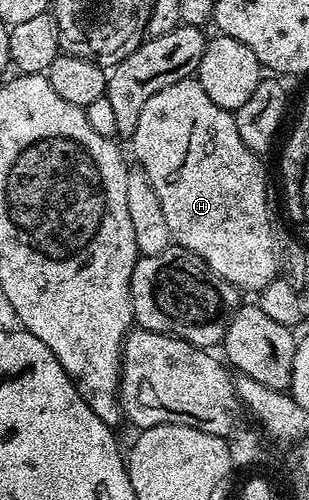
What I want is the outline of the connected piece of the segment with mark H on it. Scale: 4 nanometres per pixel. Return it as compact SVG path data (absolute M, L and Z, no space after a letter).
M196 77L184 78L175 84L167 84L163 92L155 92L147 104L143 104L143 112L139 112L139 124L135 124L135 132L131 139L133 154L136 165L142 166L151 180L151 188L155 188L155 196L159 196L159 204L163 204L163 217L167 219L169 237L182 250L190 250L195 256L199 256L223 280L227 280L231 285L236 286L238 291L253 290L260 292L267 284L271 284L273 278L279 274L279 242L273 239L273 222L269 219L269 182L265 179L265 166L260 157L239 140L239 128L235 128L233 119L234 111L219 108L207 92L197 83Z

